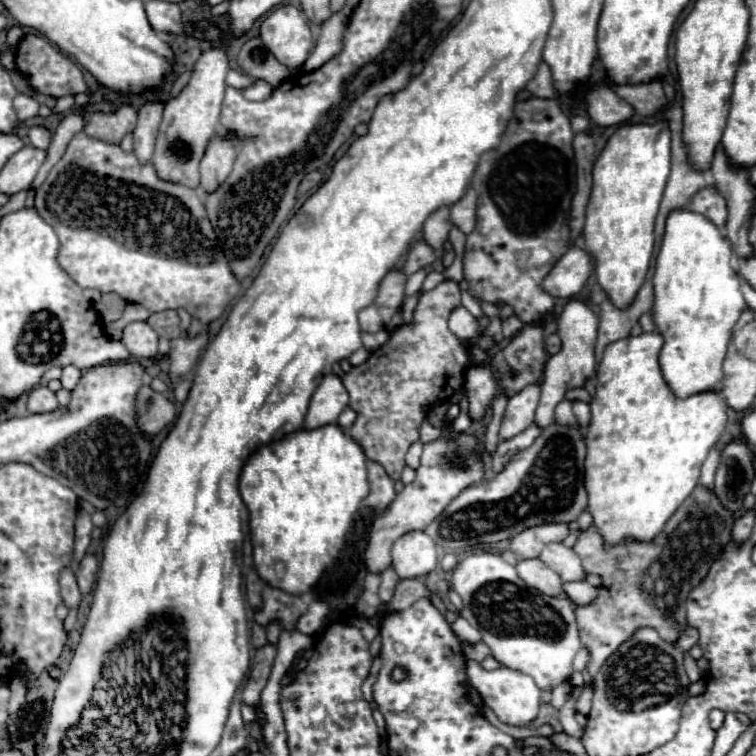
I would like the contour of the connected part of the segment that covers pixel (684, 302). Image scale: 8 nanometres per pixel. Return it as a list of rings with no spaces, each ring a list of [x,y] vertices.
[[[672,209],[666,217],[652,283],[654,323],[666,339],[660,351],[660,367],[666,383],[678,397],[718,389],[732,327],[746,307],[730,241],[704,215]]]

